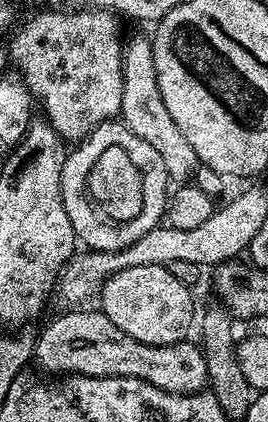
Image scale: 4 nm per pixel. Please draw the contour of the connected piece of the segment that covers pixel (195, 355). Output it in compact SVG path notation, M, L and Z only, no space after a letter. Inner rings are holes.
M66 310L63 316L58 316L42 333L37 333L34 345L33 363L43 368L43 373L51 372L54 378L69 378L72 376L127 376L140 378L152 386L165 392L175 392L191 396L193 392L203 391L207 387L206 360L202 356L201 347L197 343L190 344L189 339L181 340L179 344L168 346L152 346L144 342L136 342L132 334L124 334L116 322L112 322L100 310L94 312L78 312L82 310Z

